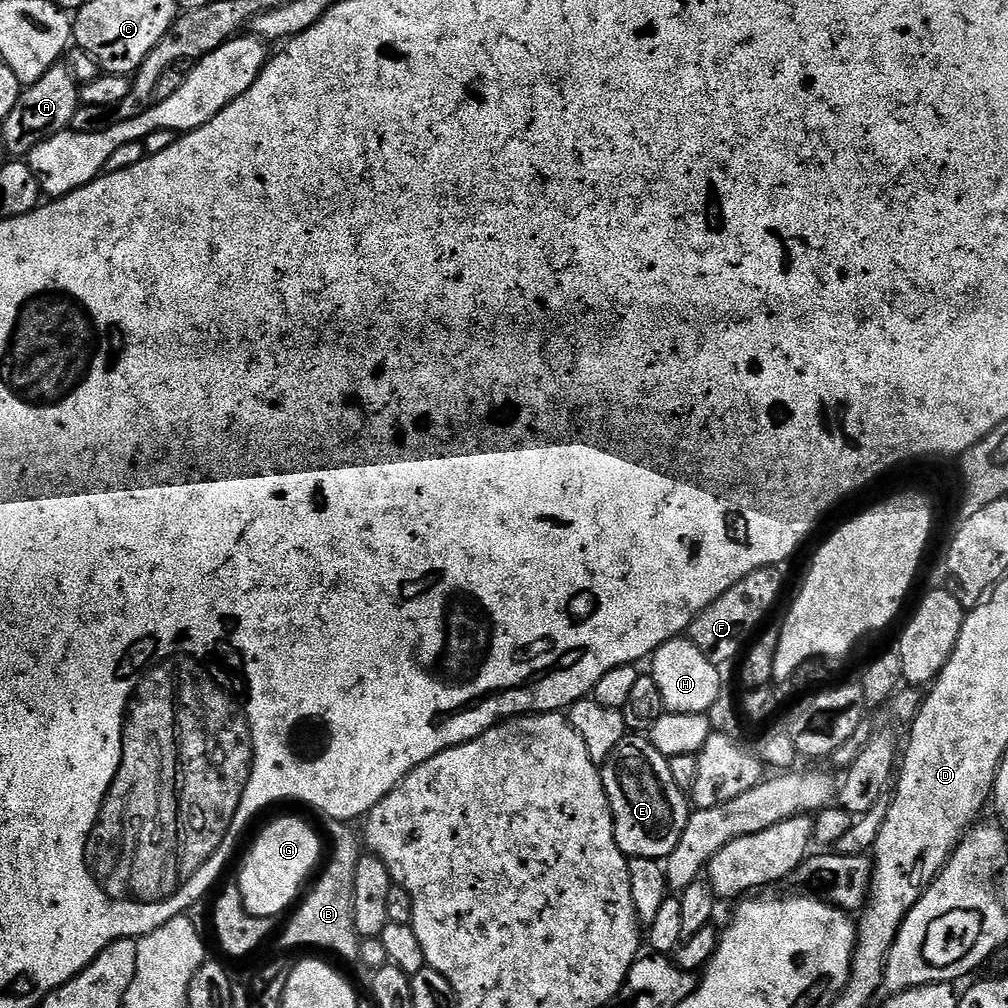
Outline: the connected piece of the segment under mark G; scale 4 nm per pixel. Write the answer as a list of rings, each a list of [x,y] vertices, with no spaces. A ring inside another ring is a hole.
[[[284,816],[281,820],[266,825],[261,830],[260,837],[253,842],[252,849],[245,854],[244,865],[240,868],[238,883],[246,910],[255,916],[273,918],[279,917],[279,912],[287,913],[297,903],[305,887],[304,879],[312,871],[313,873],[317,871],[321,863],[319,860],[320,840],[306,821]],[[316,863],[318,863],[317,868]],[[300,887],[302,887],[301,892]]]

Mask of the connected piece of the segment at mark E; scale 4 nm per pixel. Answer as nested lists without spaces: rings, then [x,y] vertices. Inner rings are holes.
[[[640,734],[625,736],[614,754],[602,766],[604,789],[612,807],[614,834],[625,856],[663,861],[678,846],[690,815],[690,800],[685,789],[674,782],[668,757],[663,756]]]

